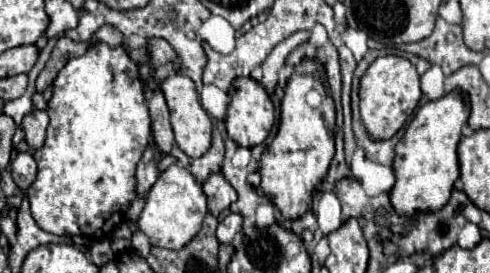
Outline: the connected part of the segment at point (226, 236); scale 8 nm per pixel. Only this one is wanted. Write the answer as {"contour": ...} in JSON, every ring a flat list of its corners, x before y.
{"contour":[[229,213,217,227,219,243,231,243,235,233,241,231,241,223,243,223,243,217,239,213]]}

